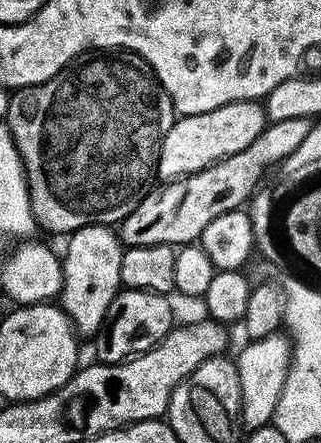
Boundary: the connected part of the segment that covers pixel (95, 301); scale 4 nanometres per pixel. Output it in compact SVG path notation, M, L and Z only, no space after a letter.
M122 243L113 244L71 244L63 254L63 288L59 302L70 316L78 333L94 335L103 324L108 306L118 294L122 282L120 266L123 259Z

